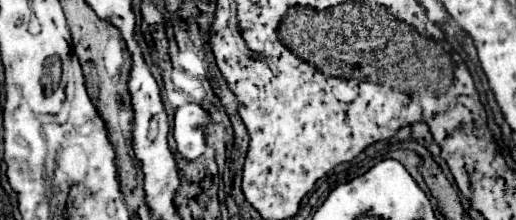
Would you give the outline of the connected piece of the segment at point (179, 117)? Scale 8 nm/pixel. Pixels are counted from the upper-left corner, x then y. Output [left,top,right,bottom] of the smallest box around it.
[175,103,209,157]

